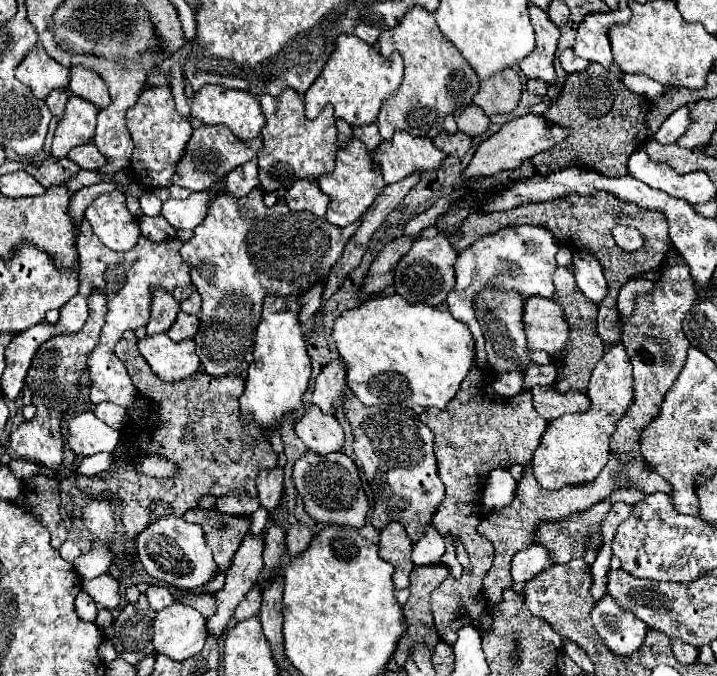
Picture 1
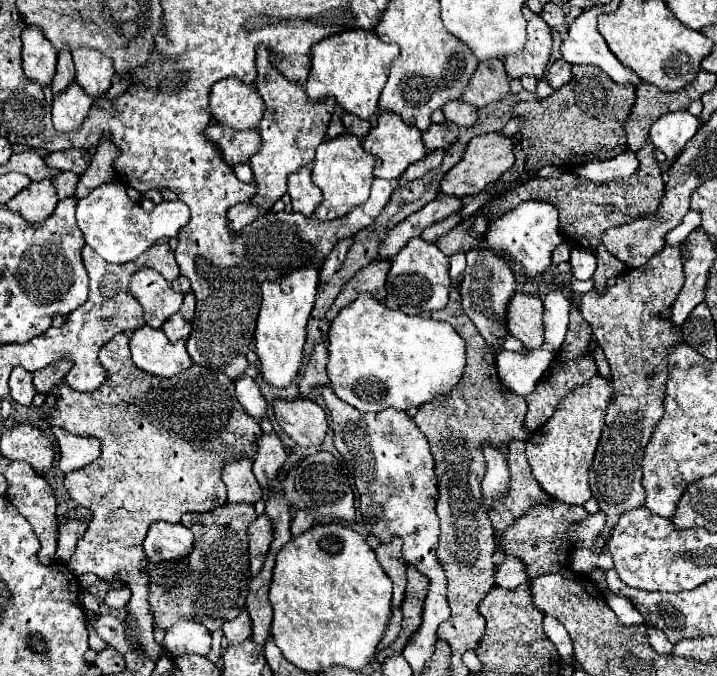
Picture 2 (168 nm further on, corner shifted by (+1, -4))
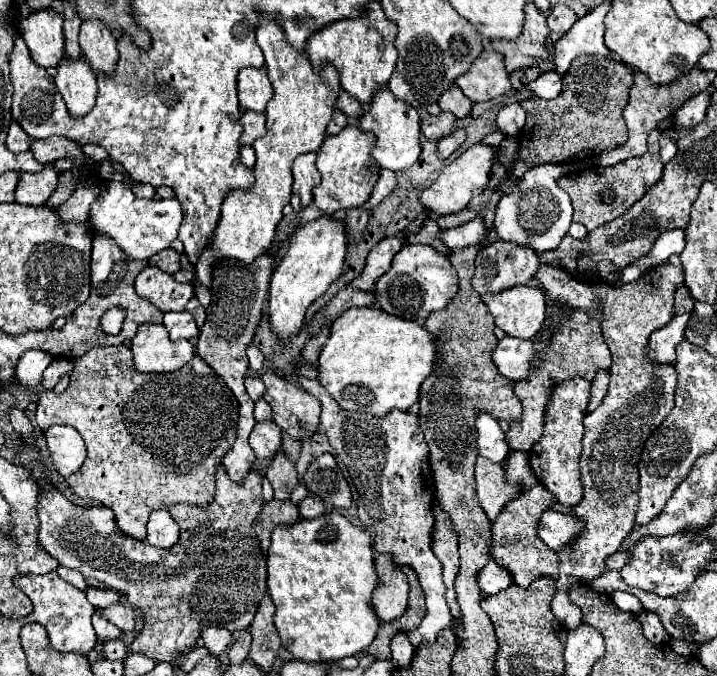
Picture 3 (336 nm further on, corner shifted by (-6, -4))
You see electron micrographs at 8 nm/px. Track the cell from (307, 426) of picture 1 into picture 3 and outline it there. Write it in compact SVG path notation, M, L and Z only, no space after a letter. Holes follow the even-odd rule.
M274 371L264 373L260 379L266 385L262 399L272 407L274 423L294 439L310 439L320 423L320 401Z

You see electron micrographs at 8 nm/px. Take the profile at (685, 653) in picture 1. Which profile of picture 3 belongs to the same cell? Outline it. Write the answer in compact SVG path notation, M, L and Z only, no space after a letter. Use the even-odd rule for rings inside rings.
M642 609L640 615L638 615L638 619L642 623L642 629L644 629L644 635L648 637L648 641L652 641L652 643L666 643L666 641L670 641L668 633L662 627L660 617L656 613Z

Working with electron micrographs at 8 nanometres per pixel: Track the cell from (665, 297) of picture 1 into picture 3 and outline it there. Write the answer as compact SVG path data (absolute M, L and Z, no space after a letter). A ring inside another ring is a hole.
M672 257L668 263L658 267L660 271L642 275L638 281L624 283L618 287L610 285L588 285L580 283L574 277L570 277L566 271L554 265L540 265L536 273L536 281L542 283L542 289L550 299L560 299L564 303L570 303L572 307L586 311L588 315L594 315L602 309L601 327L602 337L612 353L612 367L610 367L610 387L596 411L584 417L584 439L582 439L582 455L580 455L580 471L582 471L582 485L584 485L584 497L582 501L572 509L572 515L584 523L584 533L580 533L570 545L560 547L556 553L560 557L558 565L558 581L556 581L556 595L552 599L552 613L556 619L560 619L568 629L576 627L580 623L582 613L580 607L576 607L568 599L568 589L586 579L594 579L604 573L604 561L608 555L616 553L620 549L620 543L624 541L624 535L632 531L634 515L636 515L636 487L638 487L638 459L640 451L644 447L644 441L652 435L652 431L666 419L666 415L674 409L674 389L676 389L676 371L674 367L652 367L648 365L648 357L644 355L648 337L652 331L662 329L668 325L674 317L674 293L680 283L684 283L684 267L678 257Z

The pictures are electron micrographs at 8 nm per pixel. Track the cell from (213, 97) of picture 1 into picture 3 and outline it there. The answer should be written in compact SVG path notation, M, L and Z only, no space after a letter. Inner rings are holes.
M248 67L238 73L238 101L242 109L264 113L266 103L272 99L272 93L272 83L264 67Z

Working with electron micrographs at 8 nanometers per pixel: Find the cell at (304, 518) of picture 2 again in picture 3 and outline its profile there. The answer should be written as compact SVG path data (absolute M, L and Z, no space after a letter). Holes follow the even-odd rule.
M308 495L304 501L298 503L298 509L300 509L300 515L304 519L314 519L314 517L318 517L318 515L324 513L324 503L320 499Z

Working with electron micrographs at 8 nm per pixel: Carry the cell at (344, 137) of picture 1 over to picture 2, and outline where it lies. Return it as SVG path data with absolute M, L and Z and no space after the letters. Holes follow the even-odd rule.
M333 113L333 119L331 119L329 131L327 131L327 139L335 139L335 137L339 137L343 133L345 133L345 127L341 123L341 117L339 117L339 113Z

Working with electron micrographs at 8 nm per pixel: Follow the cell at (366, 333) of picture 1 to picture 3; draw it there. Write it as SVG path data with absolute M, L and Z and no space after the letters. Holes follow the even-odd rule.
M352 307L344 311L332 325L330 337L324 343L318 359L318 381L320 385L336 399L336 403L344 411L362 411L372 415L386 415L390 409L408 411L420 391L420 383L432 373L436 361L436 349L432 343L432 335L412 321L404 321L400 317L392 317L378 307Z

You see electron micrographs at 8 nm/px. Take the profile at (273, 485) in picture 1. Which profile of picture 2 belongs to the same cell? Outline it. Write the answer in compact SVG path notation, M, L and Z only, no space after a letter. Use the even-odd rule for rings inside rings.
M263 433L263 437L257 441L259 449L253 459L253 473L259 481L259 485L269 491L273 481L277 479L287 455L283 449L283 443L279 441L277 433Z

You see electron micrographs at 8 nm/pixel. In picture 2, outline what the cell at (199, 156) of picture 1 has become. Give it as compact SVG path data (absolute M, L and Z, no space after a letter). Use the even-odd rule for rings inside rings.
M209 125L205 129L205 137L221 151L225 163L235 167L239 163L247 163L249 157L261 149L259 131L233 131L225 125Z

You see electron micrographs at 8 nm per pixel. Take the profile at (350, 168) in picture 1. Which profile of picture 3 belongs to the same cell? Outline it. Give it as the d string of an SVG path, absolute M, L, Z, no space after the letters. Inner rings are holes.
M350 123L340 133L326 137L322 147L318 149L316 169L322 175L322 183L312 191L314 205L328 215L334 215L340 209L350 209L364 205L370 199L372 187L380 175L380 167L372 159L372 143L374 135L370 131L362 131L358 125Z

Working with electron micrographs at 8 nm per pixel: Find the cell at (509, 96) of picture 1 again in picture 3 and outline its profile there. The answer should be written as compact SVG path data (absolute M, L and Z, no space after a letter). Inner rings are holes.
M484 49L472 67L456 79L456 85L474 103L506 95L510 91L510 79L504 69L504 57L492 49Z

